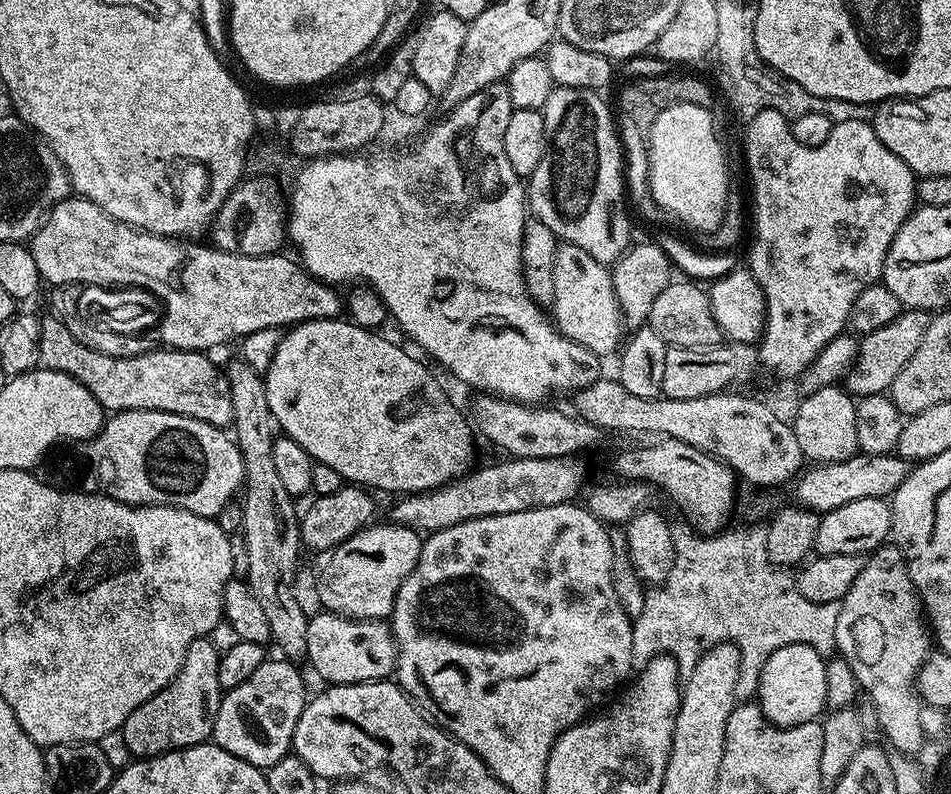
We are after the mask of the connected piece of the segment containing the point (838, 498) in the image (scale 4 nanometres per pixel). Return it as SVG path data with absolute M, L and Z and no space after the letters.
M857 454L846 458L846 462L830 462L808 466L795 481L795 499L813 512L826 513L846 506L846 502L858 502L858 498L891 498L906 482L910 471L909 461L895 454Z

